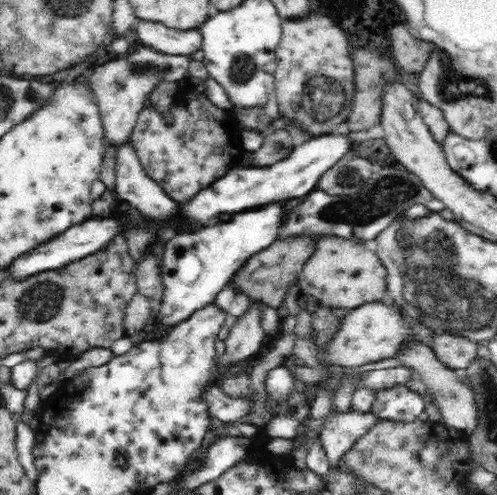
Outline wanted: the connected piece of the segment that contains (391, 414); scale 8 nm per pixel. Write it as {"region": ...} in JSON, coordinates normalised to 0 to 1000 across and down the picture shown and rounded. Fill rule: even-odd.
{"region":[[[795,778],[761,788],[746,830],[765,846],[823,855],[855,832],[855,812],[817,778]]]}

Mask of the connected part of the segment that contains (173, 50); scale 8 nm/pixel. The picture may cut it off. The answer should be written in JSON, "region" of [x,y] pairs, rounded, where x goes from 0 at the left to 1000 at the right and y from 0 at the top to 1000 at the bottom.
{"region":[[[298,40],[278,44],[274,65],[278,79],[306,99],[318,99],[334,109],[370,111],[382,117],[382,109],[406,95],[408,75],[400,61],[358,65]]]}

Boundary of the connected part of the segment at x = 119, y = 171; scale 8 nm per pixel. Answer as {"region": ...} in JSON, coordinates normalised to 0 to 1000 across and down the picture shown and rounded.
{"region":[[[264,289],[243,291],[241,297],[233,297],[235,323],[233,323],[233,378],[231,390],[256,410],[278,420],[284,432],[320,453],[324,465],[330,465],[338,477],[382,471],[406,461],[396,457],[388,448],[380,448],[372,436],[368,436],[368,410],[344,402],[334,392],[334,386],[310,364],[306,364],[290,345],[270,297]]]}

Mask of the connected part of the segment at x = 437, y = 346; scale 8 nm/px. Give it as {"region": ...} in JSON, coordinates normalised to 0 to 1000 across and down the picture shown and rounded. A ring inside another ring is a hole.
{"region":[[[877,673],[865,701],[887,733],[920,752],[932,752],[968,713],[958,695],[958,689],[938,681]]]}

